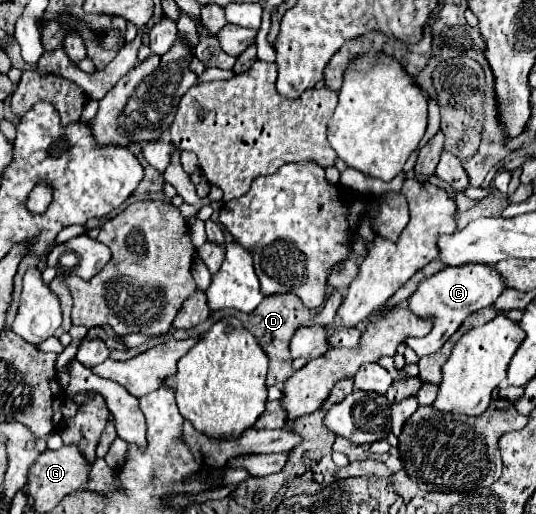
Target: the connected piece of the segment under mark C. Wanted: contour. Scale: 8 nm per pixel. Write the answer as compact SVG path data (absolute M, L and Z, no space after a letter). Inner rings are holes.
M463 264L457 268L443 268L435 276L423 280L417 292L409 298L407 306L415 314L429 314L435 320L435 324L433 324L433 330L425 338L409 338L407 346L413 348L417 356L435 354L469 314L491 306L501 296L501 292L505 290L505 280L497 278L495 274L497 272L493 272L493 266Z

